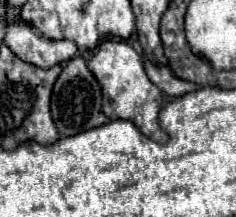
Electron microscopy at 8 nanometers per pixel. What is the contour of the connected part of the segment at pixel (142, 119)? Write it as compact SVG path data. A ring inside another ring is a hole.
M106 40L98 46L94 56L88 60L88 68L96 76L102 88L102 110L110 120L130 120L138 126L138 130L156 140L156 142L166 142L170 136L160 128L158 124L158 114L162 108L162 92L148 80L144 66L142 66L142 56L126 42L112 42Z

